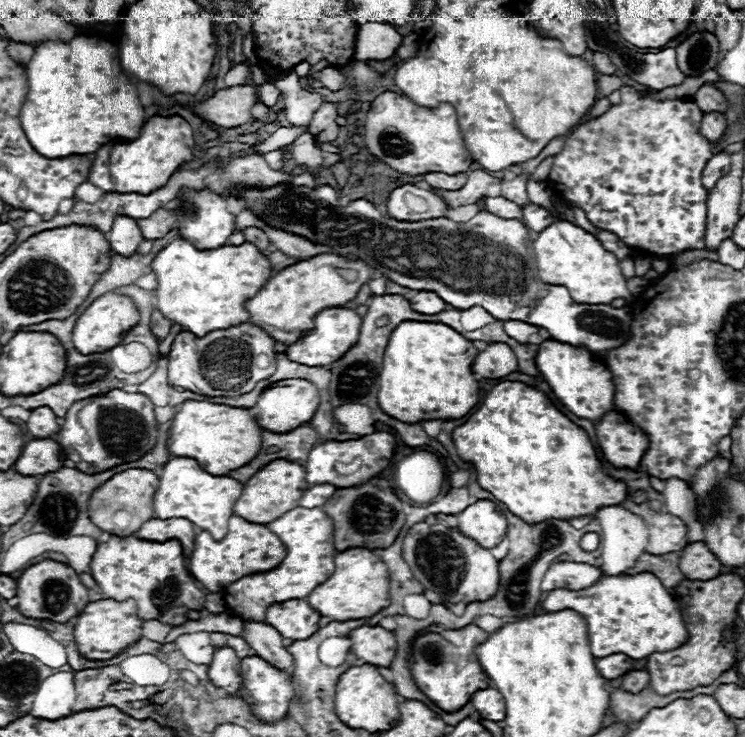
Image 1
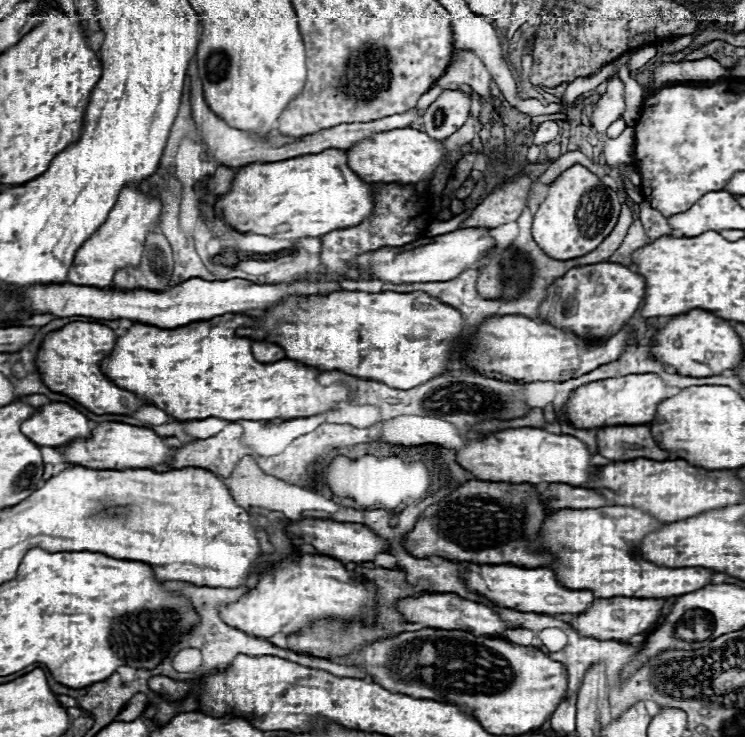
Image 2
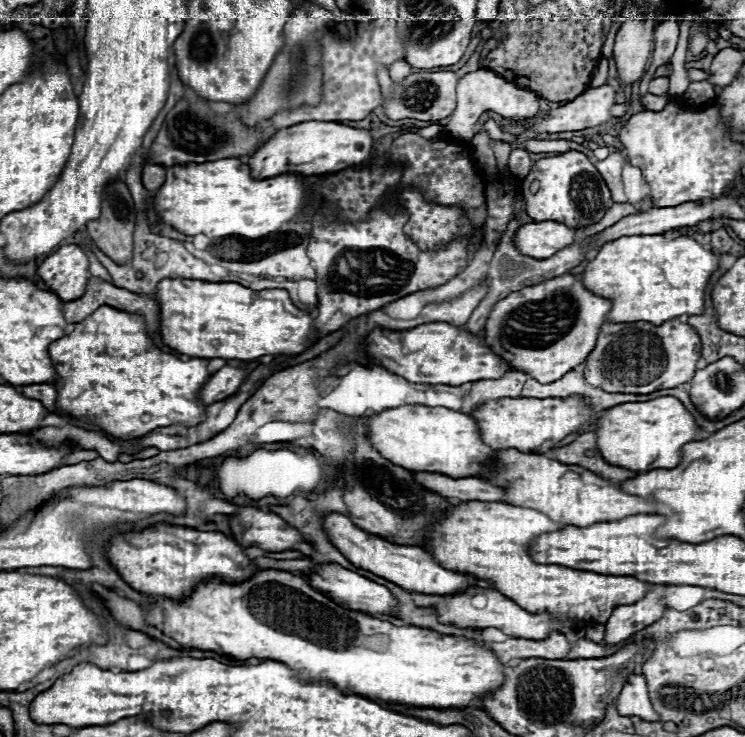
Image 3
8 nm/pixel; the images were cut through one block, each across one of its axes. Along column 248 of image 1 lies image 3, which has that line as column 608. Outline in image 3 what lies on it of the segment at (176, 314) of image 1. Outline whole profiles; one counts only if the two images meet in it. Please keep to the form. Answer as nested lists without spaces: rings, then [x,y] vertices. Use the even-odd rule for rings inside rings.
[[[646,234],[646,236],[622,236],[614,242],[608,242],[600,248],[596,258],[586,266],[584,286],[602,296],[612,300],[612,310],[608,314],[610,322],[652,322],[656,326],[664,324],[666,320],[678,318],[682,314],[700,316],[704,310],[704,290],[710,282],[710,276],[718,270],[718,256],[712,248],[702,246],[694,236],[678,236],[666,238],[662,234]]]

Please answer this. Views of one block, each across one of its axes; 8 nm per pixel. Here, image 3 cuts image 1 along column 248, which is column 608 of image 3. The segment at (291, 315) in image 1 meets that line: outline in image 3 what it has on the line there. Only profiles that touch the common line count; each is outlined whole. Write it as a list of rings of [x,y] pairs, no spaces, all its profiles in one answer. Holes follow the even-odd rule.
[[[562,274],[560,278],[550,278],[536,286],[528,286],[528,290],[518,290],[516,294],[508,294],[508,298],[496,302],[486,322],[486,342],[512,366],[512,370],[530,372],[538,382],[554,382],[588,358],[596,346],[600,328],[608,322],[610,310],[612,300],[596,296],[584,288],[582,276]]]

